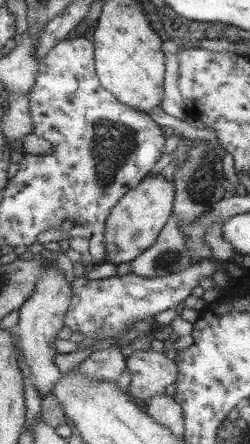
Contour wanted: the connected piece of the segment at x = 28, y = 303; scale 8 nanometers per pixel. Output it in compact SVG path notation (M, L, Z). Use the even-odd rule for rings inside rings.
M53 259L42 260L42 273L35 283L33 292L20 306L17 331L19 332L19 347L22 348L26 363L36 378L37 388L45 396L52 392L52 386L63 377L63 374L53 362L55 349L53 342L57 340L57 334L64 327L66 310L72 299L72 290L65 279L63 270L57 267L57 261Z

